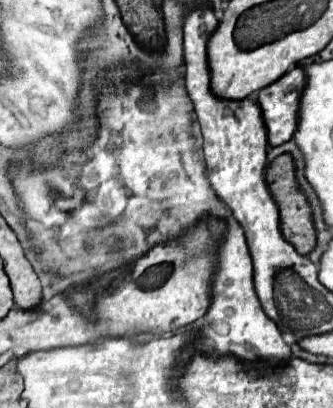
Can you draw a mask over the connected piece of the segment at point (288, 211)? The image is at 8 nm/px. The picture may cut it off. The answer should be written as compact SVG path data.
M281 154L271 162L271 166L267 170L267 184L269 184L271 196L275 198L275 202L279 206L283 236L297 248L299 254L309 254L317 244L317 232L315 232L315 224L313 224L311 204L309 204L309 200L305 198L305 194L301 192L301 188L297 184L295 162L293 162L291 154Z

